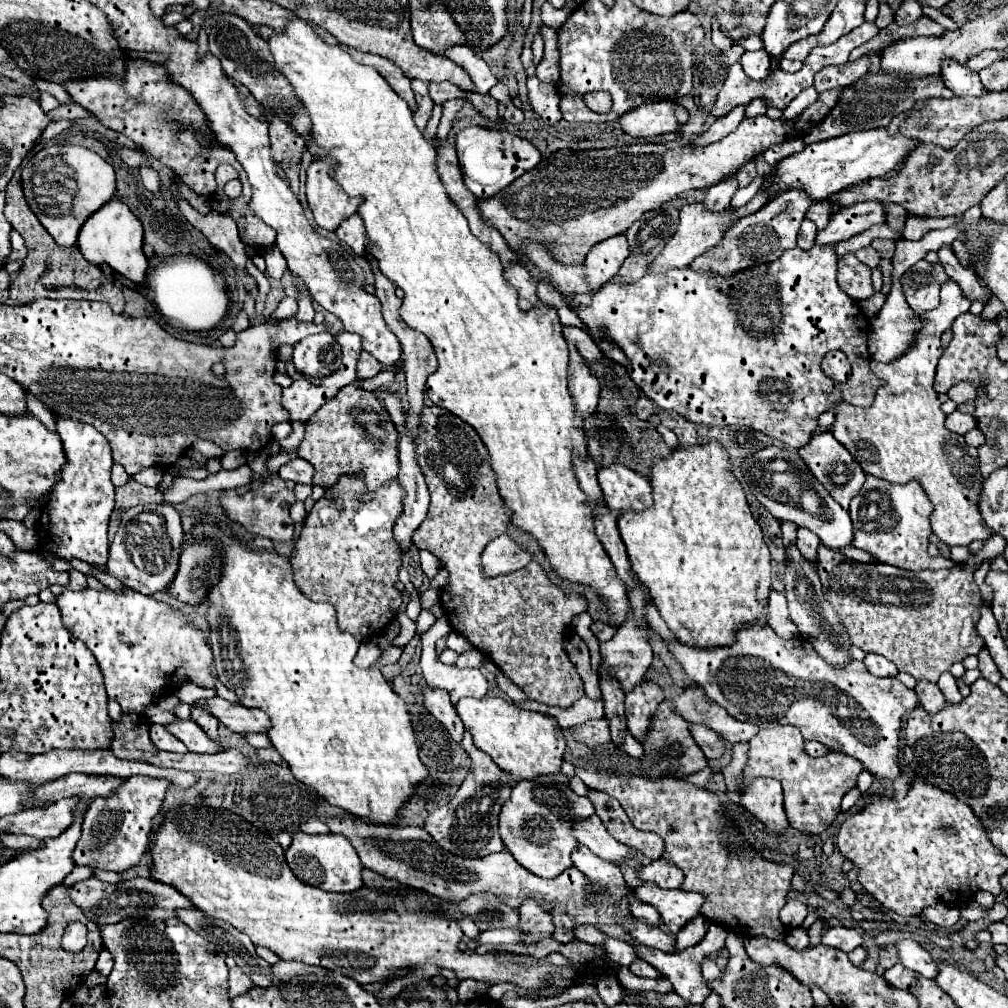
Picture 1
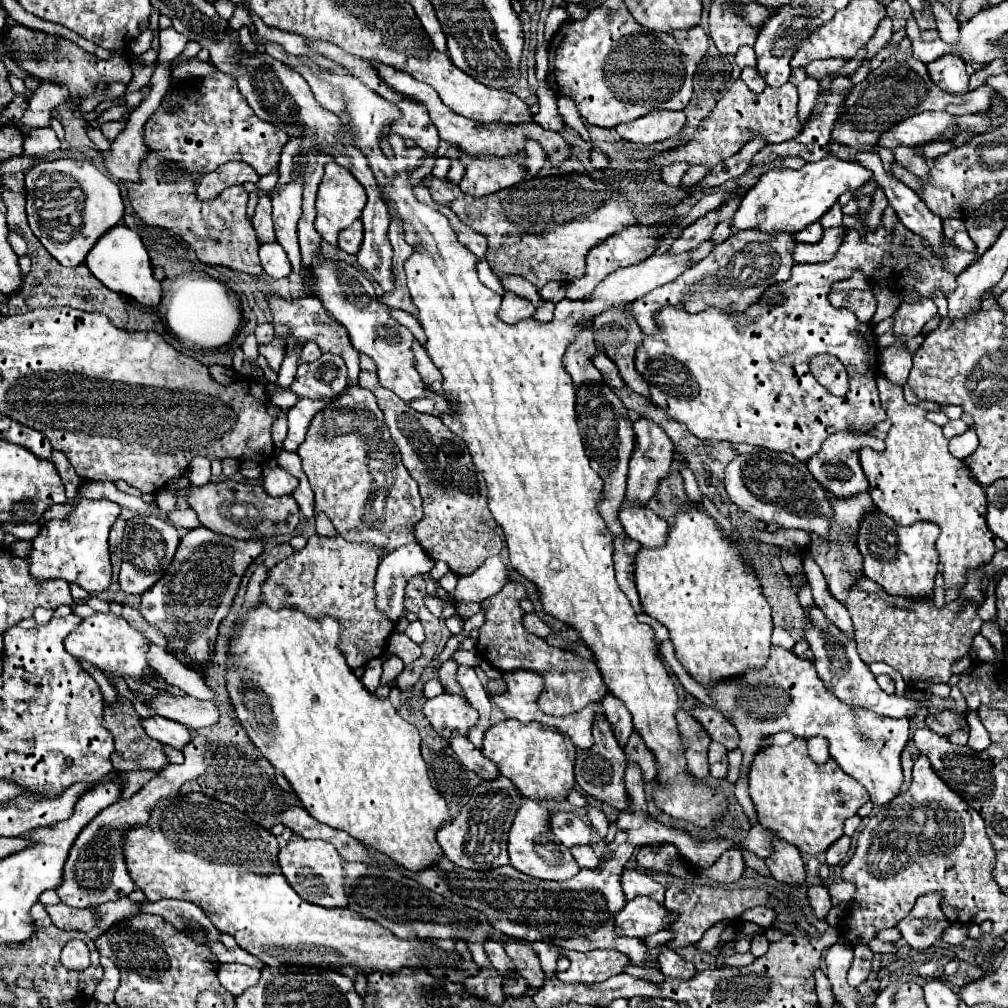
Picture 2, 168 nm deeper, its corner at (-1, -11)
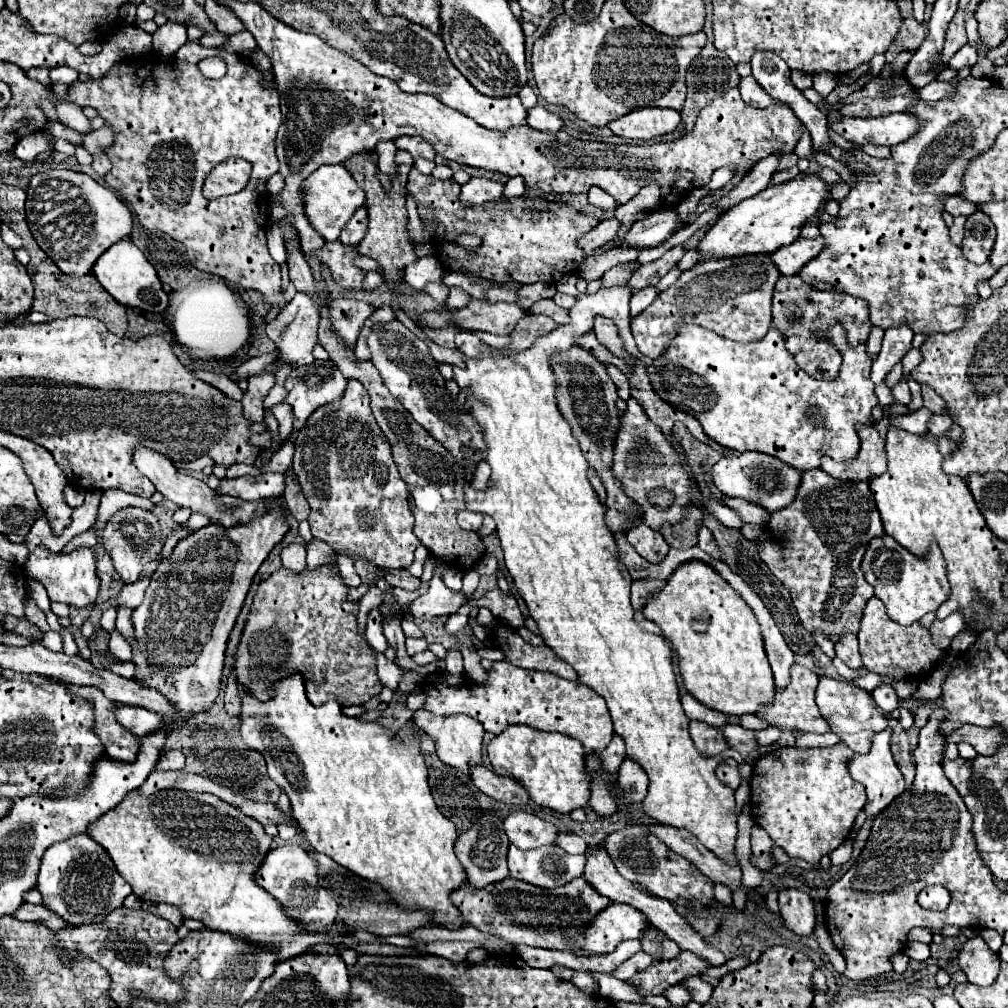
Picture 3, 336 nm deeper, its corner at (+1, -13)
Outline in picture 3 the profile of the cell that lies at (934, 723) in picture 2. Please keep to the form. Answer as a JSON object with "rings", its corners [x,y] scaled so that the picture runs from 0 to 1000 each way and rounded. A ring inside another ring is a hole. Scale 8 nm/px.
{"rings":[[[954,718],[952,722],[944,724],[938,730],[940,736],[960,736],[968,742],[970,748],[974,750],[984,750],[988,742],[994,738],[994,728],[988,722],[974,722],[974,720],[964,720],[964,718]]]}

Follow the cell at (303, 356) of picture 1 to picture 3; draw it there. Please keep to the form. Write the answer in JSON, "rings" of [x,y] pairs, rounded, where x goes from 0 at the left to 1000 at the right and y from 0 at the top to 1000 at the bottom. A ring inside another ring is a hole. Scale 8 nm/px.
{"rings":[[[312,357],[310,361],[292,365],[284,375],[286,393],[282,395],[292,407],[292,425],[298,427],[315,403],[337,397],[343,381],[345,377],[329,357]]]}

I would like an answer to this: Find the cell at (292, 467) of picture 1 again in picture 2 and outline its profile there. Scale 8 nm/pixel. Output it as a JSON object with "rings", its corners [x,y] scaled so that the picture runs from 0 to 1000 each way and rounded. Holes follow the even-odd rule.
{"rings":[[[268,456],[262,466],[260,466],[260,484],[268,492],[280,492],[280,490],[290,490],[292,484],[296,482],[296,476],[286,470],[280,462],[274,462],[272,456]]]}

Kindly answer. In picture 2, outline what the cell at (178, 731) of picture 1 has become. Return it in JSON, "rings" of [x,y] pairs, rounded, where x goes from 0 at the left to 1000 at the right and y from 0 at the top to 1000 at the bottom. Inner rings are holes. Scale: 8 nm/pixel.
{"rings":[[[161,710],[141,712],[141,722],[147,730],[151,730],[159,738],[165,738],[171,742],[183,742],[188,736],[188,726],[185,720],[181,720],[173,714],[165,714]]]}

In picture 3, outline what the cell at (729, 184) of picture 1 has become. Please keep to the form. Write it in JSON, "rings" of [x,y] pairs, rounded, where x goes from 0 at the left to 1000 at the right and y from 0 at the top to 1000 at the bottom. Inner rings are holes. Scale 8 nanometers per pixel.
{"rings":[[[677,242],[665,246],[657,256],[649,258],[649,260],[643,260],[643,262],[637,262],[633,268],[627,270],[627,288],[631,290],[633,286],[639,286],[639,284],[647,284],[655,278],[655,274],[659,274],[677,254],[679,254],[681,246]]]}

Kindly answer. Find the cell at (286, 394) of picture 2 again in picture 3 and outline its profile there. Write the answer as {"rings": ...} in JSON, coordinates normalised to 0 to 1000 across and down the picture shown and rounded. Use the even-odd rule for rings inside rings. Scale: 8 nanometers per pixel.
{"rings":[[[278,399],[270,405],[270,411],[274,413],[274,417],[278,421],[278,435],[282,438],[284,435],[290,433],[290,405],[284,399]]]}

